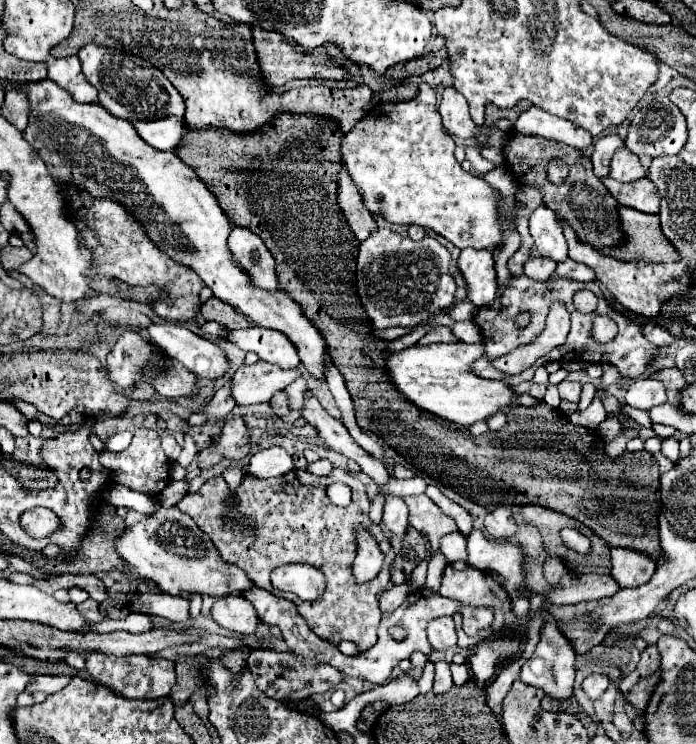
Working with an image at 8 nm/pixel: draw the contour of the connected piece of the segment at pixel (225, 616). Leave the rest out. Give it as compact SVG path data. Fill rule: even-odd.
M220 597L212 609L210 609L212 619L228 629L228 631L236 631L242 635L252 635L258 629L260 619L256 617L256 611L252 609L252 605L248 605L248 601L244 601L242 597Z

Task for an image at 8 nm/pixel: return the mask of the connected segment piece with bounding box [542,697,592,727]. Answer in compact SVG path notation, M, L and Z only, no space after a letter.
M544 697L542 707L544 707L546 711L552 711L552 713L570 713L570 715L576 715L586 727L592 725L590 715L586 715L586 713L582 711L582 707L576 703L576 699L574 699L574 701L552 701L550 697Z

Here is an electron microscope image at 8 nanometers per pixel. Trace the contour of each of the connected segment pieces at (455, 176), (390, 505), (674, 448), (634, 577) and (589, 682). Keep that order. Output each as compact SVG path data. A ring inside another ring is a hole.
M428 83L418 85L418 95L400 103L380 103L352 131L342 137L342 163L360 191L370 213L382 215L388 223L420 225L448 239L458 249L498 247L502 243L502 229L498 223L498 195L482 179L464 171L452 153L454 139L442 131L436 109L438 97Z
M384 493L384 525L392 535L404 539L404 529L408 527L408 507L402 497Z
M668 437L662 441L662 455L668 457L672 463L676 463L680 459L680 453L678 453L678 439L676 437Z
M614 547L612 549L612 577L620 587L636 587L652 577L656 561L636 549Z
M590 675L590 677L586 677L584 681L582 681L582 691L594 701L594 699L598 699L604 691L606 691L606 687L608 687L608 677L604 677L604 675Z

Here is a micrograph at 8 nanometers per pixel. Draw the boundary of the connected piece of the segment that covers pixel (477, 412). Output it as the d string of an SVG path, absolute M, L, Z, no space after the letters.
M432 343L432 345L414 345L410 349L388 355L384 369L390 375L392 385L398 393L418 409L434 413L442 419L454 421L458 425L472 425L484 421L496 411L506 411L508 403L514 401L512 389L502 381L480 379L470 373L470 365L484 353L482 343Z

